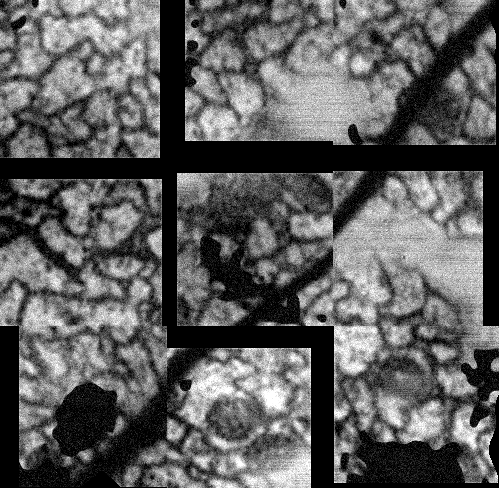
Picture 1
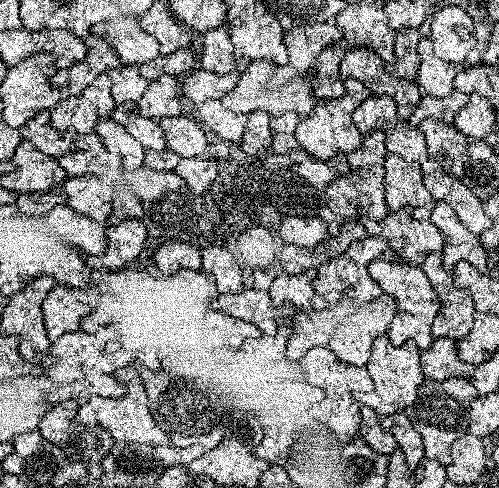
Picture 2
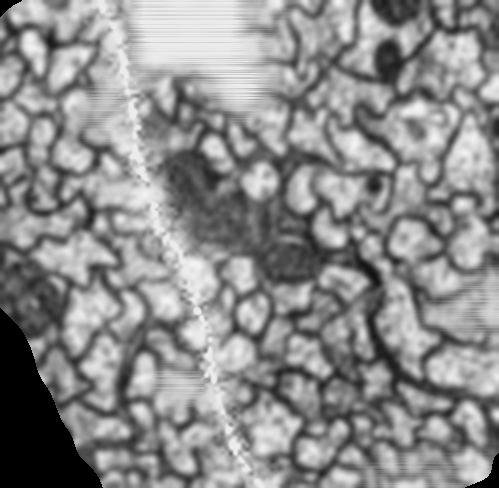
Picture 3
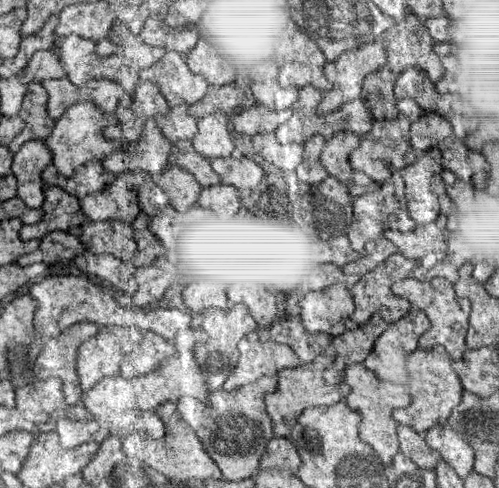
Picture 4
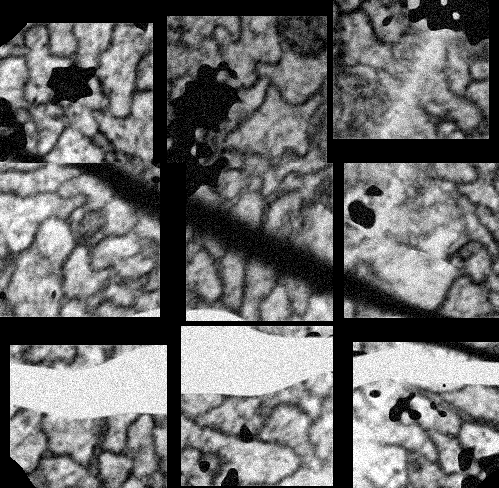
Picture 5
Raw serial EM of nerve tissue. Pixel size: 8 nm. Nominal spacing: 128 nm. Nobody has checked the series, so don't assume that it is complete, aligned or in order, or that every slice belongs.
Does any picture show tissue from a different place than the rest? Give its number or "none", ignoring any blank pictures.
none

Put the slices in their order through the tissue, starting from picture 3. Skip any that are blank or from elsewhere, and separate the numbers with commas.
3, 4, 2, 1, 5

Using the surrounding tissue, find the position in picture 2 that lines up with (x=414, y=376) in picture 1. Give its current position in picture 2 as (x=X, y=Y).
(x=452, y=403)

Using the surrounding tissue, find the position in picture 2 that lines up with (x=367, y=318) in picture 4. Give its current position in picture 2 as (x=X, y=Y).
(x=335, y=302)

